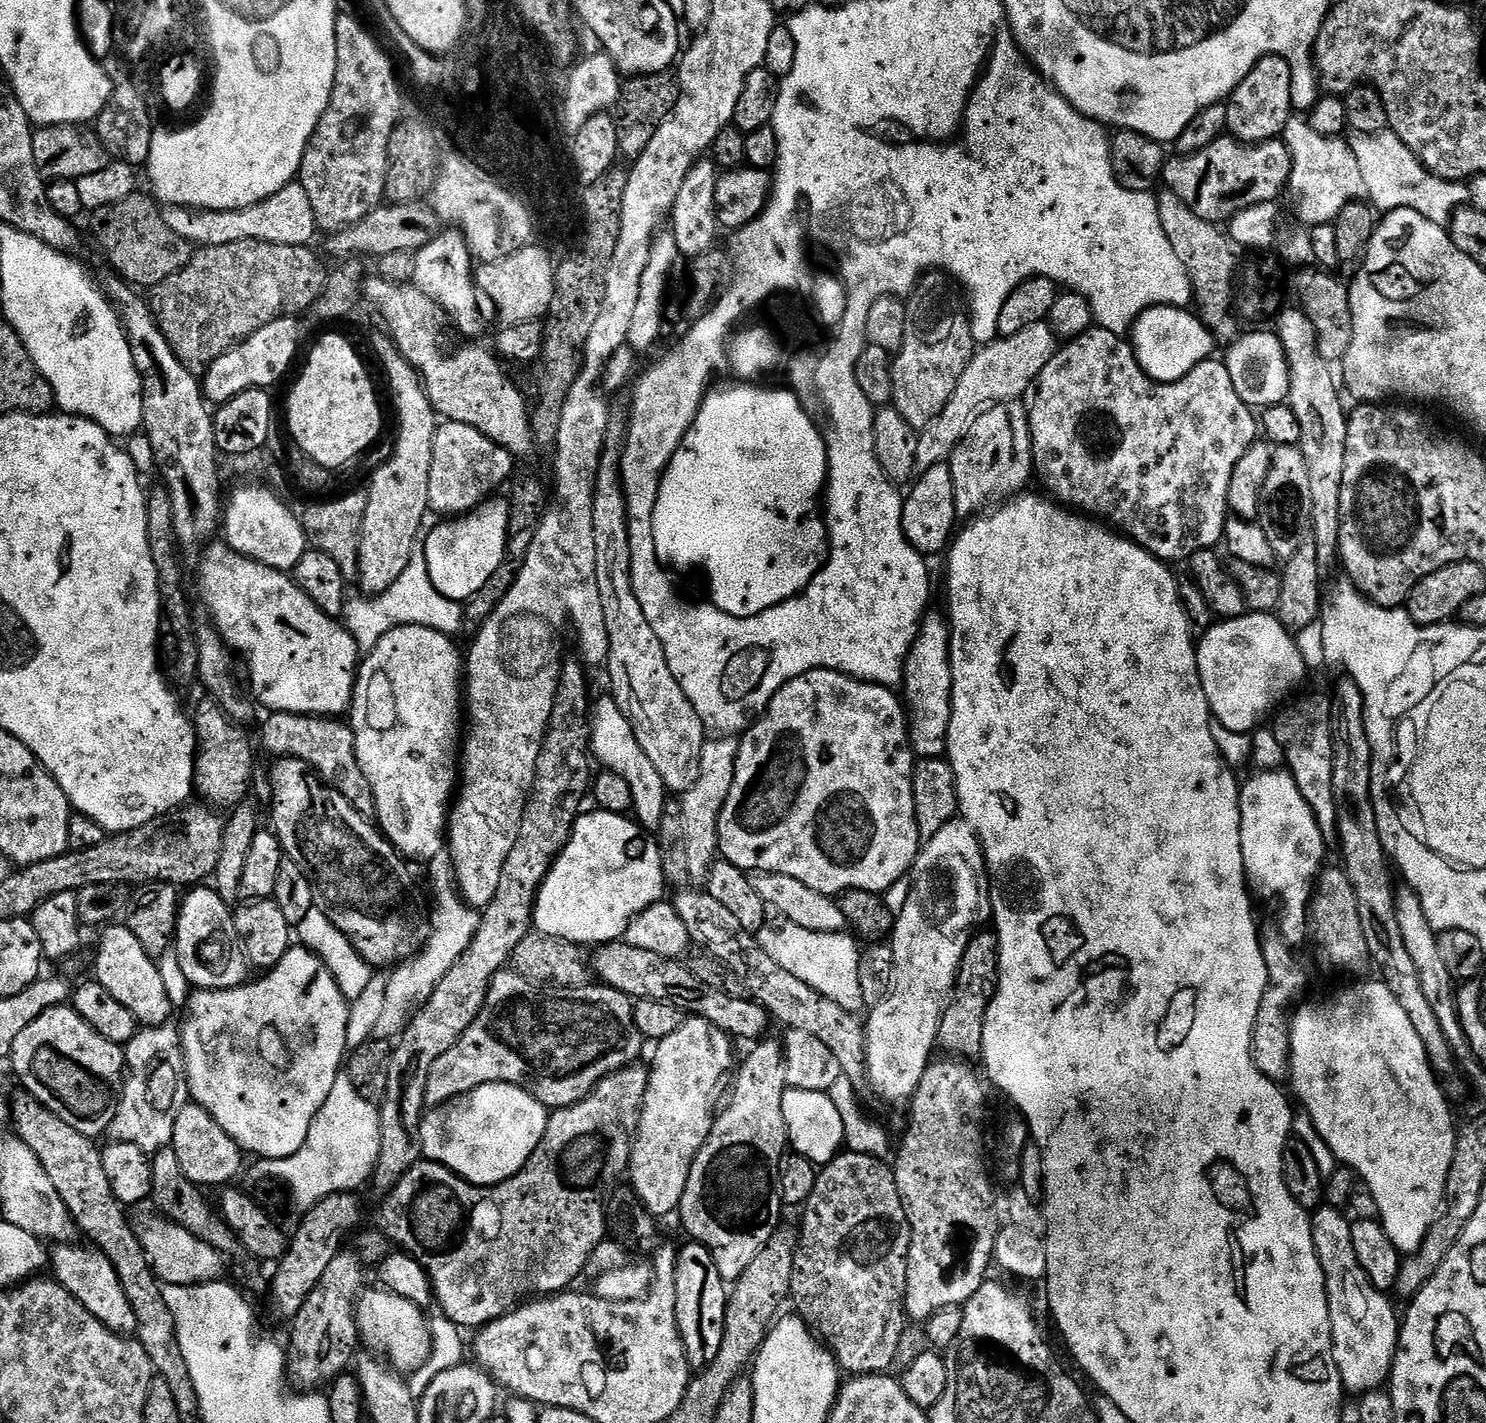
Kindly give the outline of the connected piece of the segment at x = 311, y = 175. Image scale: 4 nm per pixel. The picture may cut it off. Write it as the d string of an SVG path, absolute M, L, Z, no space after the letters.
M306 146L300 163L298 182L310 198L310 207L314 210L316 227L321 233L335 234L344 228L362 222L376 208L381 207L385 199L387 162L346 162L344 158L328 158L322 150Z

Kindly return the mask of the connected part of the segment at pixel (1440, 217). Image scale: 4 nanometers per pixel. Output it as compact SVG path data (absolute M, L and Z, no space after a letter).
M1390 130L1373 135L1355 135L1350 145L1364 179L1365 195L1369 203L1381 213L1387 214L1394 209L1412 209L1428 221L1447 225L1452 213L1469 201L1467 183L1438 179L1424 168L1417 156Z

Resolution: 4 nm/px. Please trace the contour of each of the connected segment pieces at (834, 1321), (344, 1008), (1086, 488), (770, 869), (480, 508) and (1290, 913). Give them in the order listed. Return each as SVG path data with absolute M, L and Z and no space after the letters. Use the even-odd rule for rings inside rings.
M841 1151L817 1171L814 1190L802 1206L802 1212L804 1217L798 1220L799 1240L790 1295L791 1303L796 1303L795 1311L827 1345L845 1373L852 1376L887 1373L900 1352L900 1339L904 1336L904 1295L910 1250L910 1222L902 1206L895 1171L878 1158ZM859 1163L870 1166L871 1180L864 1171L856 1170Z
M292 946L289 947L289 950L283 958L277 962L276 966L271 969L267 973L268 976L268 993L265 996L252 996L252 988L250 986L251 983L245 982L240 985L239 988L222 988L219 990L196 990L189 995L188 1004L186 1007L186 1014L188 1017L185 1018L184 1024L182 1023L182 1027L180 1028L180 1040L183 1044L184 1049L184 1064L185 1070L183 1075L186 1077L188 1081L188 1094L189 1097L195 1103L198 1103L207 1110L208 1113L212 1115L214 1118L214 1122L218 1122L218 1126L222 1128L230 1136L233 1142L239 1146L241 1150L245 1153L253 1152L256 1155L256 1158L260 1160L285 1160L286 1158L290 1158L294 1154L298 1154L298 1150L302 1150L302 1146L306 1142L306 1138L310 1134L310 1126L314 1122L314 1118L318 1114L318 1110L322 1105L326 1102L326 1098L330 1098L330 1090L334 1090L334 1082L336 1081L337 1076L341 1075L342 1065L346 1060L346 1053L349 1051L347 1046L347 1018L348 1018L348 1009L349 1009L349 1001L345 1000L342 990L339 989L338 982L335 981L334 974L331 973L331 970L327 968L324 964L322 957L317 956L315 952L312 952L310 949L305 948L303 946Z
M1093 326L1082 335L1069 339L1065 344L1068 345L1065 348L1063 345L1057 350L1042 370L1042 374L1038 374L1038 378L1026 396L1028 433L1032 436L1032 463L1038 480L1040 476L1041 482L1053 492L1051 495L1061 505L1071 506L1119 530L1127 539L1144 548L1158 560L1184 562L1203 548L1215 549L1224 539L1224 522L1230 516L1228 510L1230 474L1234 474L1234 466L1238 466L1238 458L1242 458L1242 454L1246 454L1248 447L1258 440L1257 413L1249 408L1246 402L1242 402L1242 398L1238 398L1234 390L1234 382L1230 382L1230 370L1224 365L1223 359L1203 360L1198 366L1194 366L1194 370L1190 370L1190 374L1186 374L1186 378L1173 384L1159 384L1157 380L1151 380L1140 368L1131 343L1125 337L1114 334L1110 330Z
M816 668L779 688L754 726L743 733L742 739L736 750L734 786L730 786L730 794L722 806L722 814L716 819L718 852L723 859L749 874L789 875L810 889L833 898L839 897L841 892L849 892L851 888L883 894L894 882L907 877L913 871L922 852L920 831L914 814L914 753L908 740L906 709L901 697L893 689L884 688L881 684L870 684L866 680L857 680L855 676L843 676L840 672Z
M488 498L471 511L445 519L422 540L422 559L434 582L434 590L451 600L467 602L493 583L508 546L508 501ZM424 548L424 552L423 552Z
M1260 770L1255 773L1248 781L1243 781L1240 789L1240 841L1242 842L1242 862L1244 863L1244 879L1248 881L1248 886L1253 897L1261 896L1264 900L1276 900L1276 904L1280 907L1280 932L1285 944L1289 946L1297 946L1304 939L1310 936L1310 905L1314 900L1314 881L1319 877L1322 869L1325 867L1324 847L1326 841L1322 830L1318 826L1318 822L1314 818L1314 814L1310 810L1310 806L1306 802L1306 798L1302 798L1302 790L1298 790L1298 782L1294 782L1292 773L1287 770Z

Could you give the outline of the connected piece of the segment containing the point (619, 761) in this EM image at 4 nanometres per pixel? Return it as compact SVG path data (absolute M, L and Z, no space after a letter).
M604 694L604 697L597 704L595 701L594 711L590 716L590 727L592 729L590 752L595 763L597 760L600 766L603 766L607 771L626 778L628 785L634 789L631 794L631 802L632 812L637 823L645 831L659 831L661 820L668 810L668 805L662 800L656 800L652 804L652 812L650 809L644 808L644 796L640 793L640 788L653 788L654 791L661 793L665 793L667 788L662 782L662 776L658 770L654 770L654 762L650 762L650 758L646 758L642 746L638 746L638 738L634 738L634 730L630 726L630 722L624 717L622 710L611 695Z

